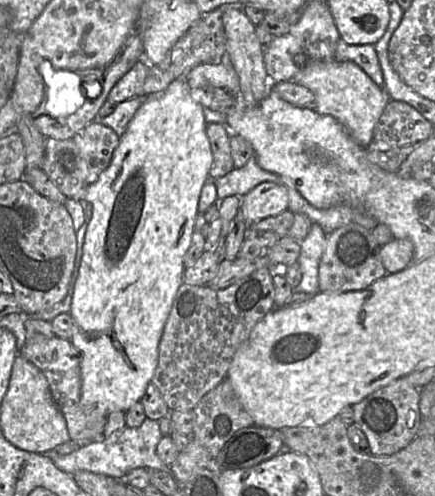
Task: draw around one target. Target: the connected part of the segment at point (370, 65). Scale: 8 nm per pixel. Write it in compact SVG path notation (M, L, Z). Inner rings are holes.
M341 37L335 51L337 61L353 61L356 63L379 87L384 87L384 79L377 53L372 44L350 45Z

